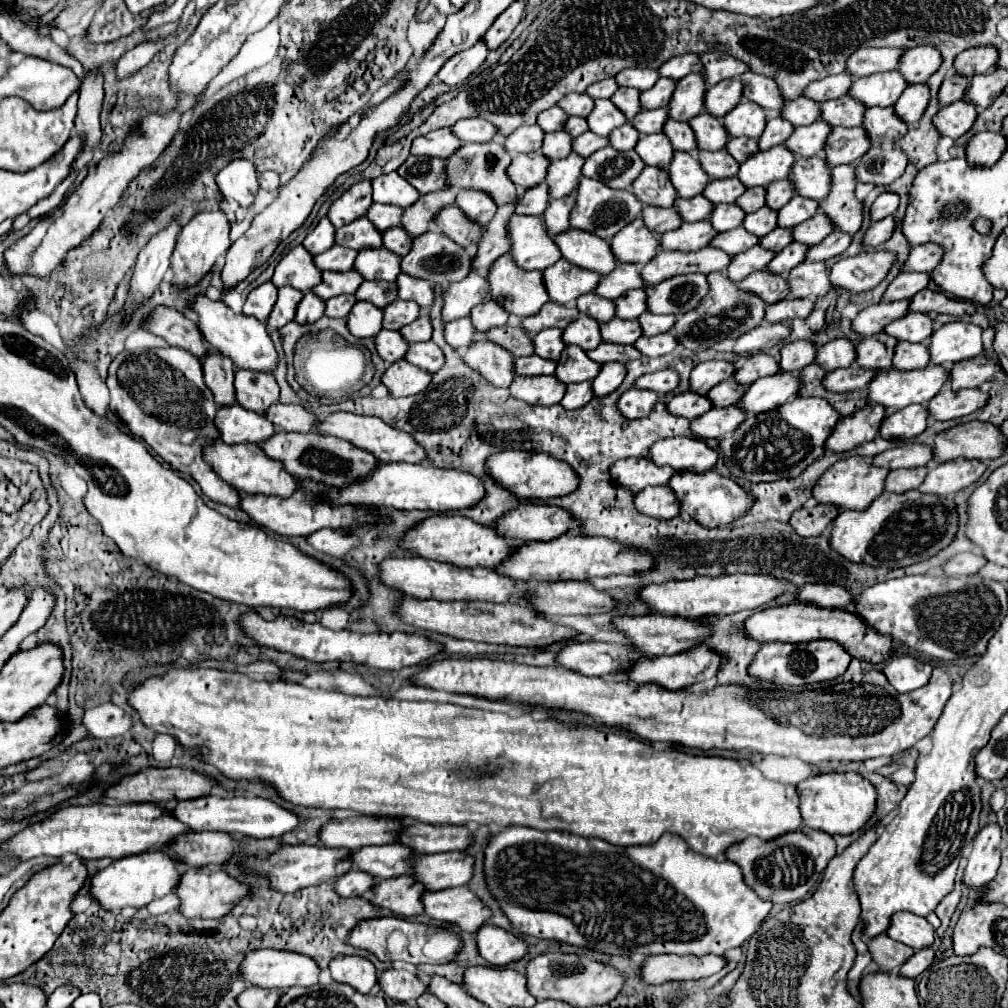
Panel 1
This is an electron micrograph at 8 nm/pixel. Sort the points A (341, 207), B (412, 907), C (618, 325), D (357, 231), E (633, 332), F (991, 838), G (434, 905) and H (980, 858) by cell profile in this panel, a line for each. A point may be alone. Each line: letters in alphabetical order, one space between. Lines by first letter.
A
B
C E
D
F H
G

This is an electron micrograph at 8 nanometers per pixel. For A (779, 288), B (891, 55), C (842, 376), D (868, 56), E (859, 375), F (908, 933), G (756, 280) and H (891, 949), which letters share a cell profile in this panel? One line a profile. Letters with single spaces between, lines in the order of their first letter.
A G
B D
C E
F
H

